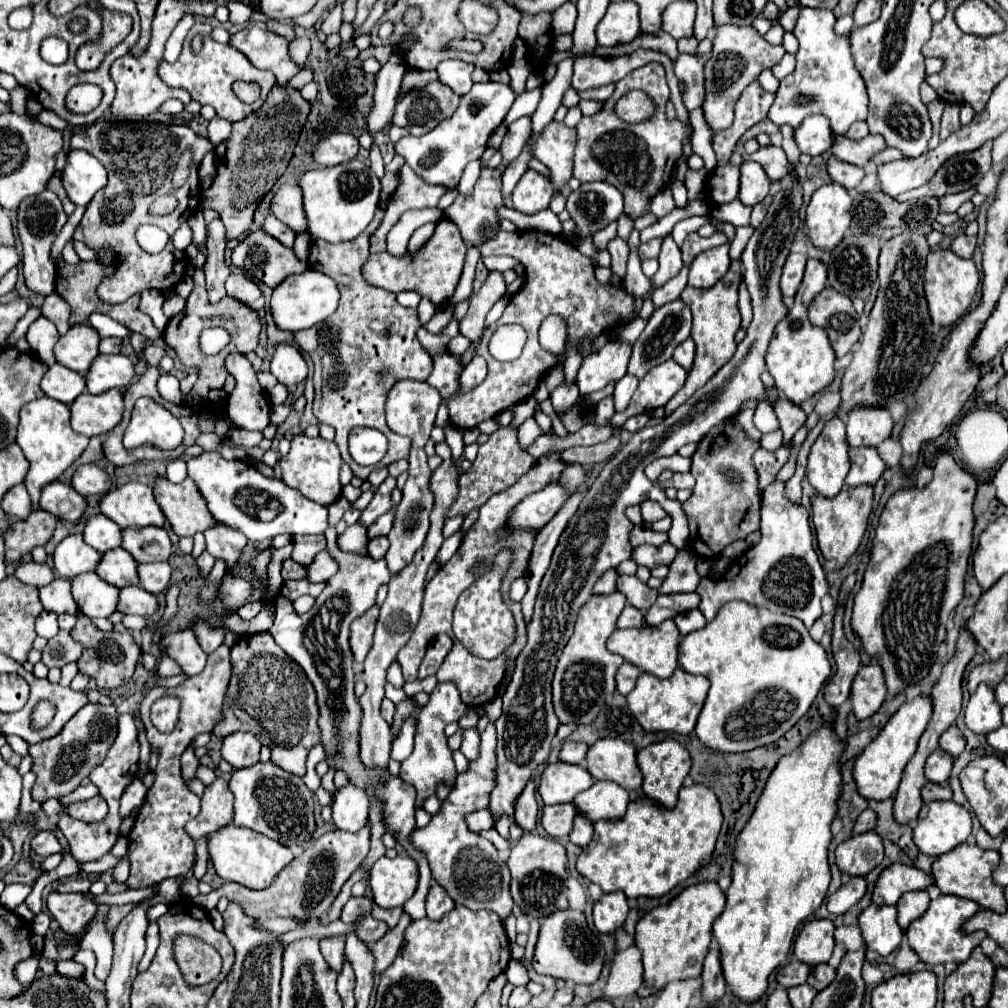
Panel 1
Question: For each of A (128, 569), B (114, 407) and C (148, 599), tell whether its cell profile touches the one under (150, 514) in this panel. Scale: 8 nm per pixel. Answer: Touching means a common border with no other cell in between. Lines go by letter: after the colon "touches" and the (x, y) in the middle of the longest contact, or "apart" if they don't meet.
A: apart
B: apart
C: apart

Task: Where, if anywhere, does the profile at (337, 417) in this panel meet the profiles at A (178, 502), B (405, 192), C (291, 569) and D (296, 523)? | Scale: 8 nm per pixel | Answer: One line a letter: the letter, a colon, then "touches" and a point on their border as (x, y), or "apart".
A: apart
B: touches (375, 230)
C: apart
D: apart

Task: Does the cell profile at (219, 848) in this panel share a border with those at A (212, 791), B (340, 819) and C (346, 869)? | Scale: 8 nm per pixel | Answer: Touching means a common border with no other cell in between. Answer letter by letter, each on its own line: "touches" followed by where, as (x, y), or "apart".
A: touches (221, 828)
B: apart
C: touches (265, 888)

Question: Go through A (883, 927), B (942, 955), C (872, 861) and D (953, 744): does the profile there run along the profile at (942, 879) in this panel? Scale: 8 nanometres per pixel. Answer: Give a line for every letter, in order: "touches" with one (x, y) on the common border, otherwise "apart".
A: apart
B: touches (963, 897)
C: apart
D: apart

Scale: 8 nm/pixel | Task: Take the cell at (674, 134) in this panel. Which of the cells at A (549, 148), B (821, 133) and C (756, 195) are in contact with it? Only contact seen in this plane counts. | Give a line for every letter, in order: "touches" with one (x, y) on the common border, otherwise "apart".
A: touches (573, 151)
B: apart
C: apart

